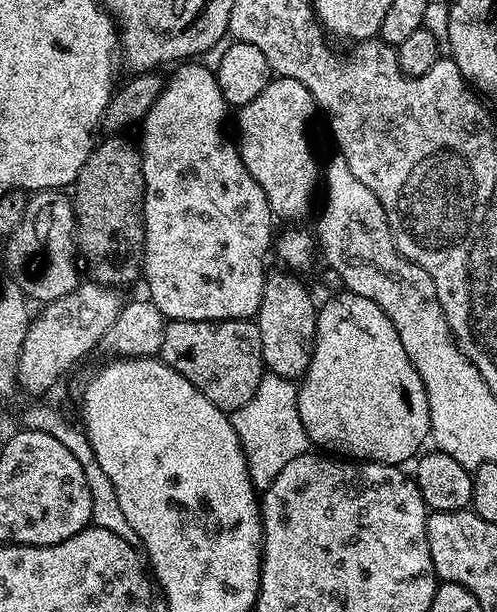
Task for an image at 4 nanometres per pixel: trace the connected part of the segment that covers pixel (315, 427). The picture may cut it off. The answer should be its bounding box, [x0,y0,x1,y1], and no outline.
[297,291,430,465]

